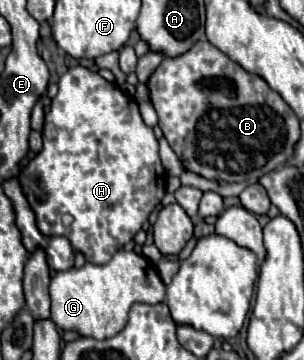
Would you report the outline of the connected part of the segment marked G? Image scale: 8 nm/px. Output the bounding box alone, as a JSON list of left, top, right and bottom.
[49,251,165,339]

